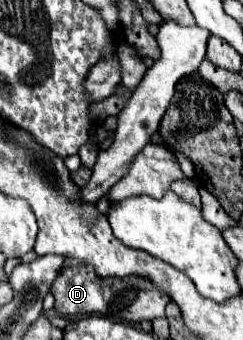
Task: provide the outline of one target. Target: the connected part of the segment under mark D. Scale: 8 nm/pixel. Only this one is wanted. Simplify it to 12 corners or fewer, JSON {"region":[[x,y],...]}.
{"region":[[63,267],[51,285],[61,315],[139,323],[165,317],[169,295],[139,275]]}

